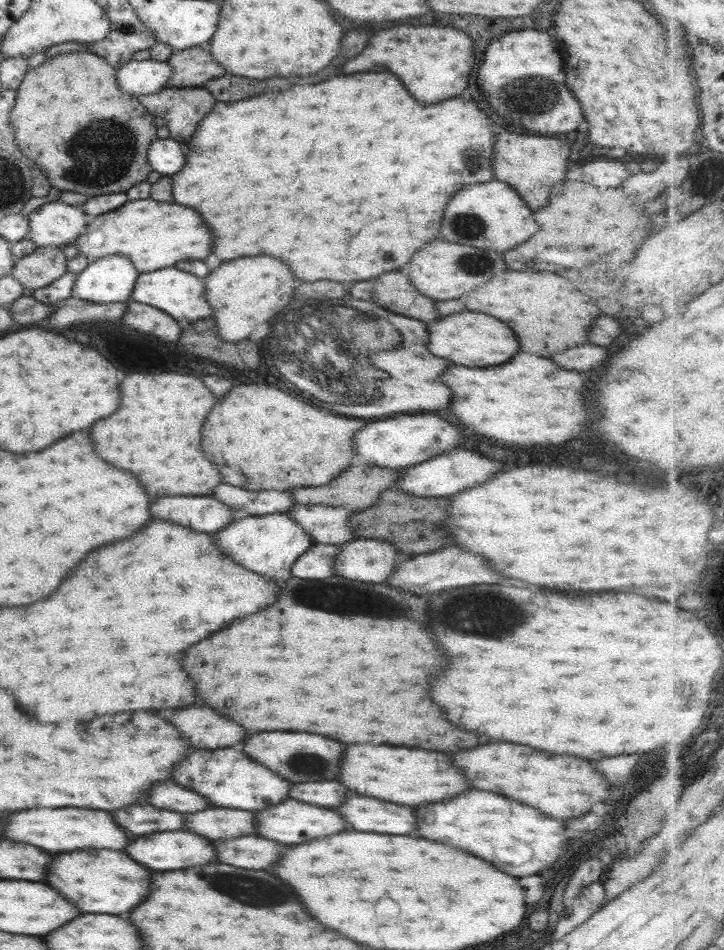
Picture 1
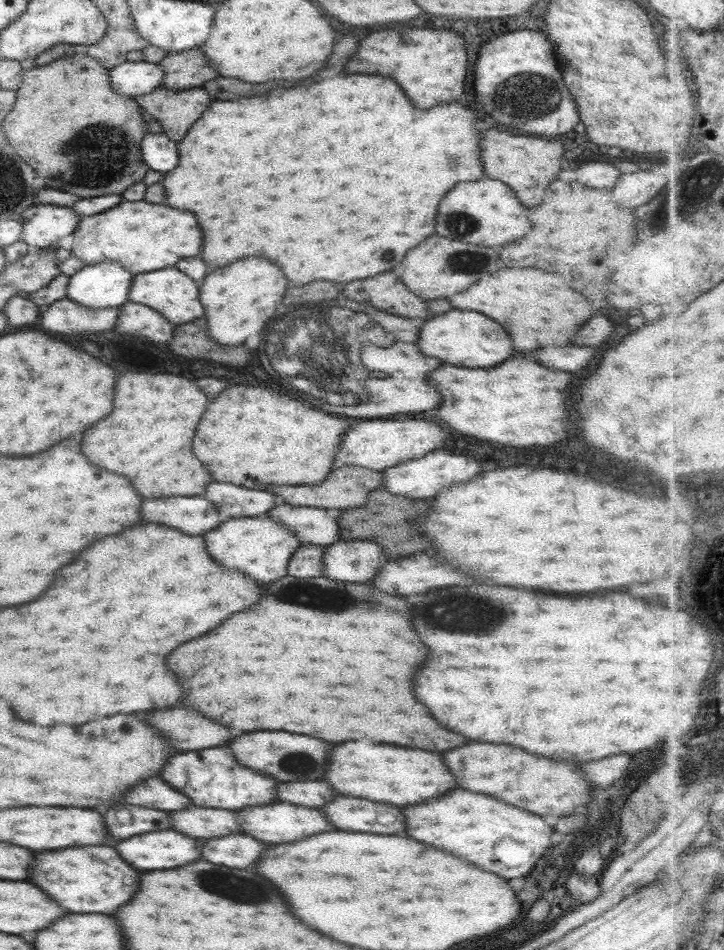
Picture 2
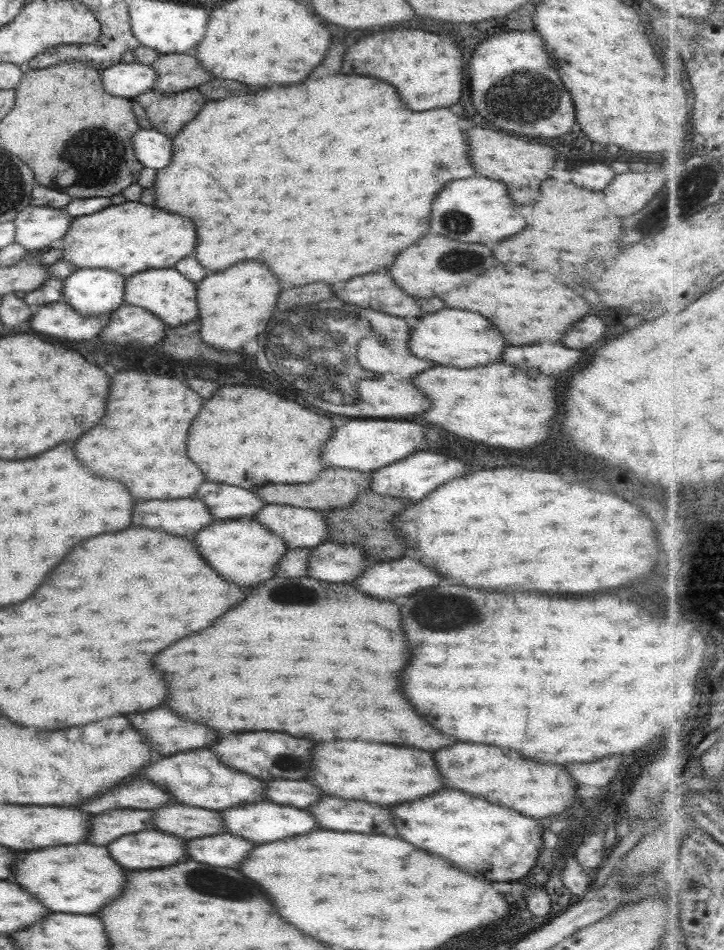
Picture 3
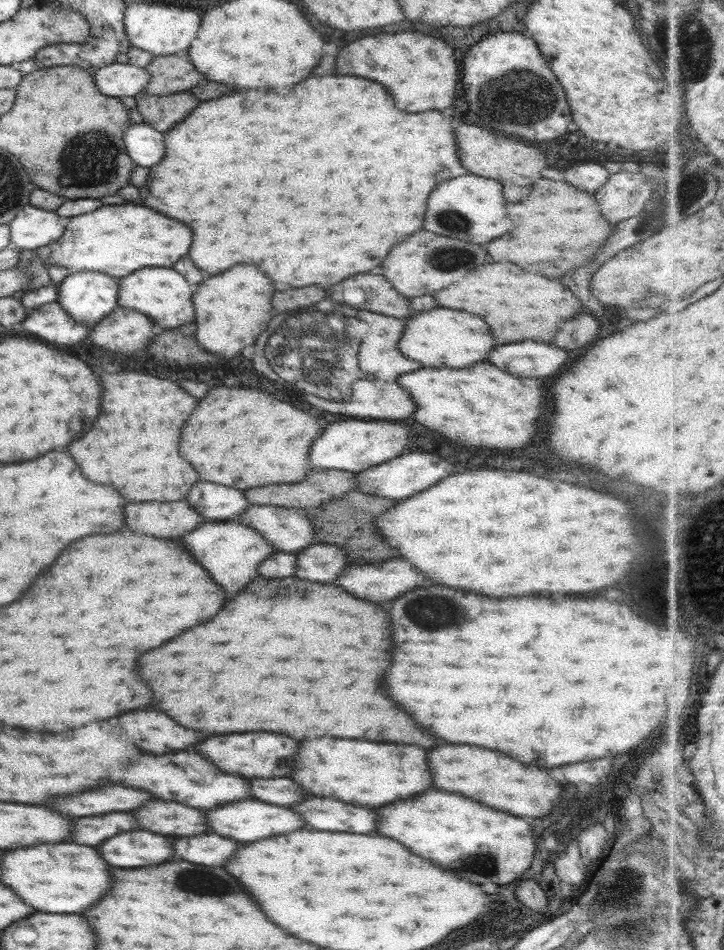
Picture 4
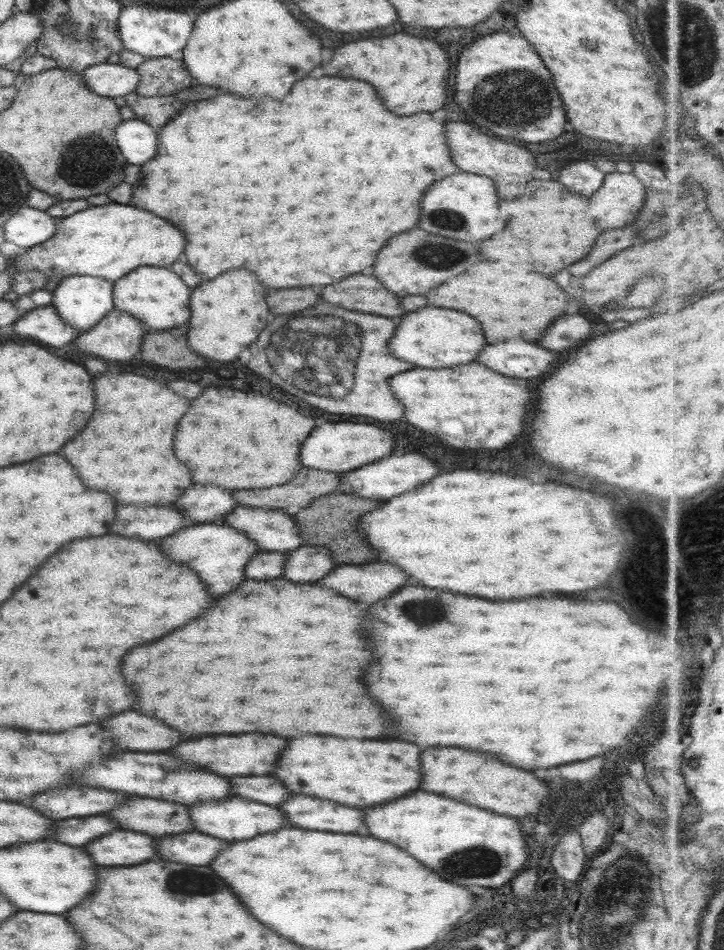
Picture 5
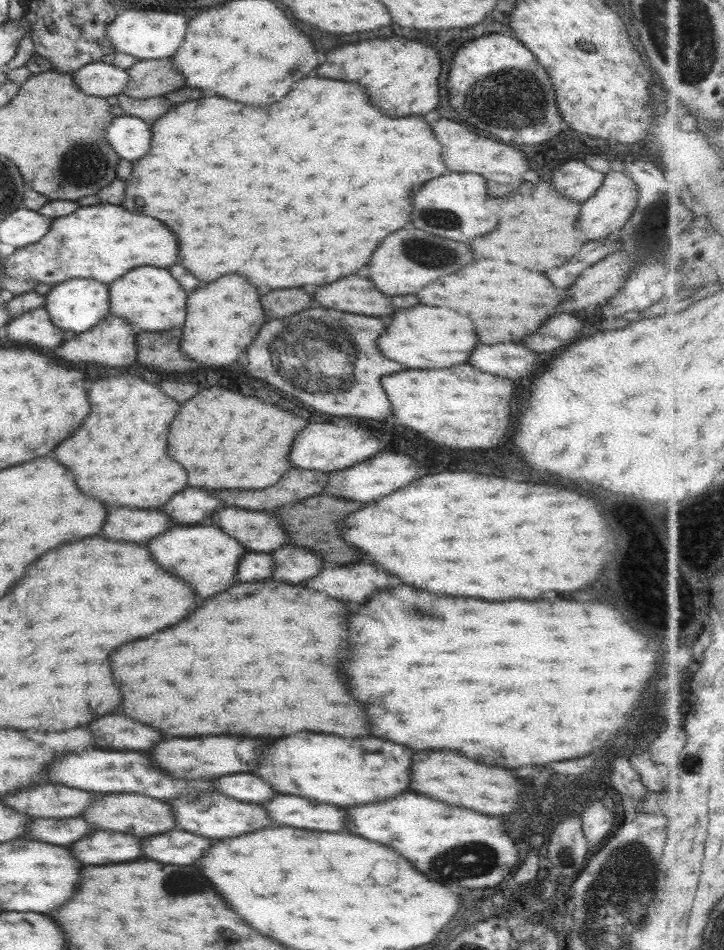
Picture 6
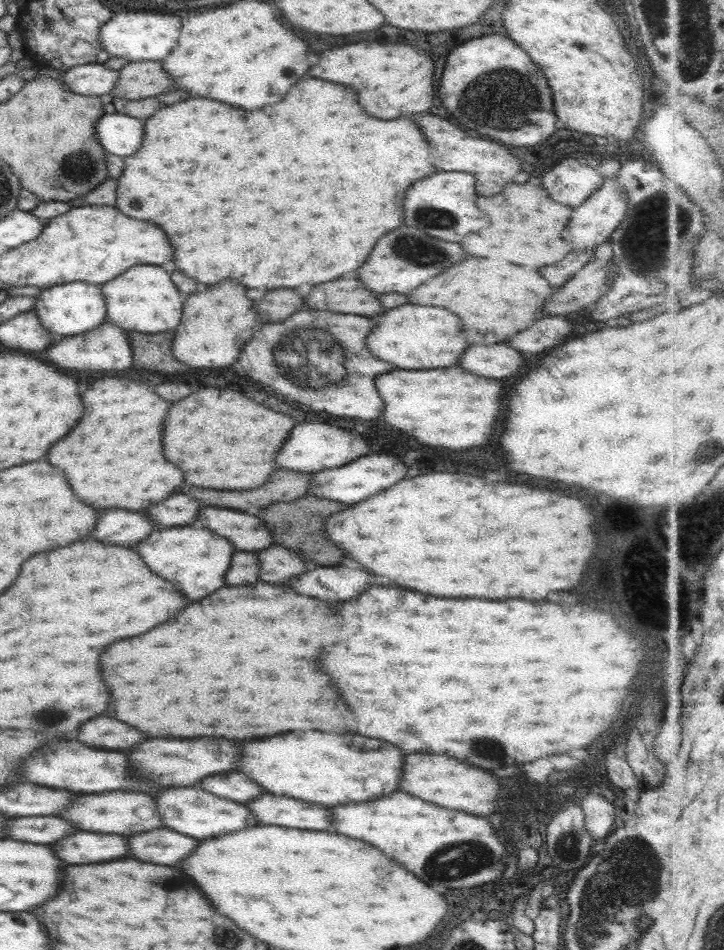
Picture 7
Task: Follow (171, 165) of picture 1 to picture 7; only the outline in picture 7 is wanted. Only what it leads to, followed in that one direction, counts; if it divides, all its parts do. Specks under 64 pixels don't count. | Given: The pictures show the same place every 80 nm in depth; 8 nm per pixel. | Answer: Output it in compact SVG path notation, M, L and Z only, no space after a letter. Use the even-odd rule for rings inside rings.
M103 113L94 124L97 142L105 153L129 156L137 150L143 136L143 121L119 114Z

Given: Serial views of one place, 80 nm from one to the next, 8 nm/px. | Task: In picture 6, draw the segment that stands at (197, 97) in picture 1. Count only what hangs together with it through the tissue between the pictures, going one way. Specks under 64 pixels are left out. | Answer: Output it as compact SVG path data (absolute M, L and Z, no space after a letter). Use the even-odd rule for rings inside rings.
M121 93L116 95L116 104L123 110L125 115L140 118L148 125L156 118L159 118L159 115L165 114L169 107L173 106L171 102L165 100L162 96L139 100L137 98L129 98Z

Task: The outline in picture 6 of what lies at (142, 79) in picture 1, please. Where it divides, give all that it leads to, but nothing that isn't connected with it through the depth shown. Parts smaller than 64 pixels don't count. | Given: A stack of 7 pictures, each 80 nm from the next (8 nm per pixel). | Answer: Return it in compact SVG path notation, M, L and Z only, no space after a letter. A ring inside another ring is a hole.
M100 60L80 66L69 75L83 94L104 99L118 95L128 81L124 70Z

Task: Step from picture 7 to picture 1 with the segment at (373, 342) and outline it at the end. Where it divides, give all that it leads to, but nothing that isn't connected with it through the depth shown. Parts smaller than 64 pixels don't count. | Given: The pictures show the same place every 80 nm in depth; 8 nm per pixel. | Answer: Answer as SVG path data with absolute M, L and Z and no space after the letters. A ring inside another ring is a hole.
M457 312L441 316L437 322L426 324L427 350L437 358L445 358L457 366L495 366L507 362L517 352L517 340L513 332L499 320L485 314Z

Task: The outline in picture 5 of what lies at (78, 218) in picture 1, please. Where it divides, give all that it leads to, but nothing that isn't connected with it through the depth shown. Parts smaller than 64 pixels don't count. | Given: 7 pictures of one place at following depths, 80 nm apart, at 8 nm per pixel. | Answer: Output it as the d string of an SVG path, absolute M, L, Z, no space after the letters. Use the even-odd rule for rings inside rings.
M23 204L2 224L2 237L19 248L41 245L54 233L60 220Z

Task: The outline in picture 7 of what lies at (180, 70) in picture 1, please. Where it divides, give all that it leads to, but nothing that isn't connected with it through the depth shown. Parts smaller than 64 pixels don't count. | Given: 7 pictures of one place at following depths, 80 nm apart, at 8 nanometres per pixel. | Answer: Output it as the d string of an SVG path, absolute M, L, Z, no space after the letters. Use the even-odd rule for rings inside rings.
M160 61L125 63L117 71L117 80L110 90L113 99L141 100L171 90L171 80L163 72Z

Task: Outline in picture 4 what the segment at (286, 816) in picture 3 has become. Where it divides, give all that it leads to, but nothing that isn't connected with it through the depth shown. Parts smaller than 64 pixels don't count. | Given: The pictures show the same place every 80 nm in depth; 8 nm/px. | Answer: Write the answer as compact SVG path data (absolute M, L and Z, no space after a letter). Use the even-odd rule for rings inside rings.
M239 799L210 809L202 809L202 815L205 818L205 826L211 833L237 842L255 842L261 838L303 828L303 822L296 812L287 810L287 807L273 806L254 799Z

